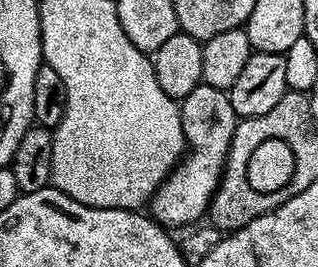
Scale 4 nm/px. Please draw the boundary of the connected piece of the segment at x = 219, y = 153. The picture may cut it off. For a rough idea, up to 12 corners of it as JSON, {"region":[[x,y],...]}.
{"region":[[229,94],[181,100],[188,150],[149,214],[167,229],[207,214],[239,121]]}

